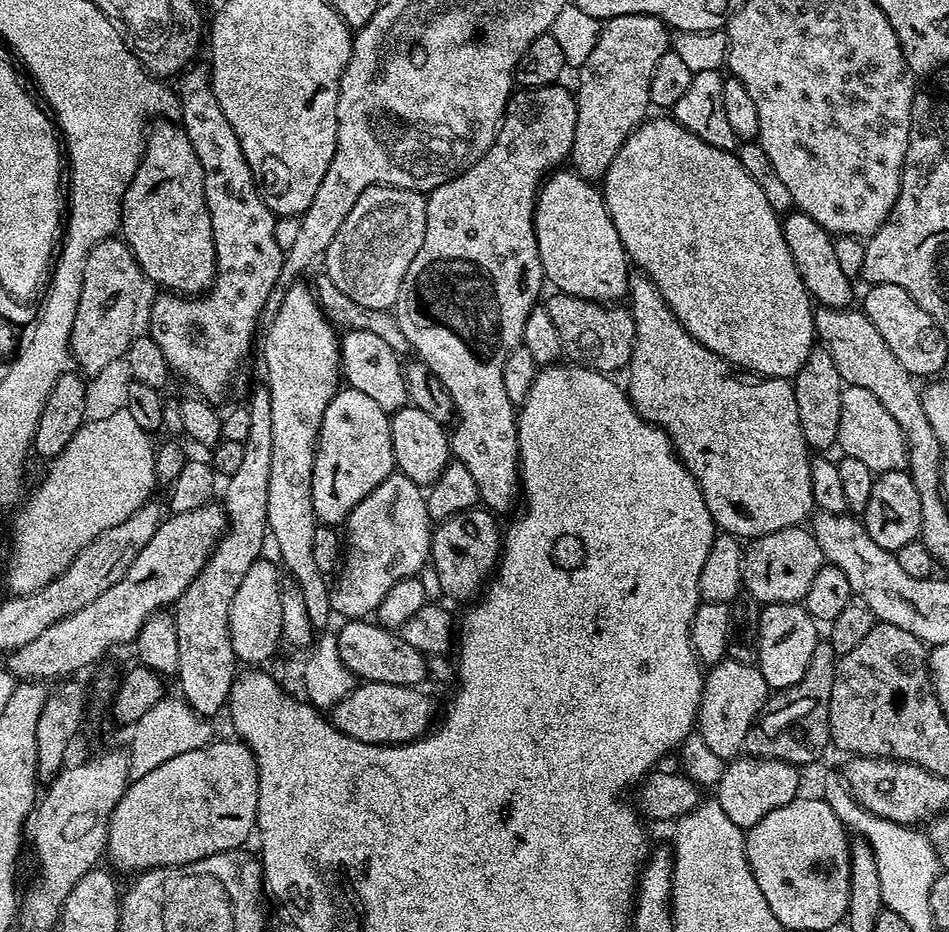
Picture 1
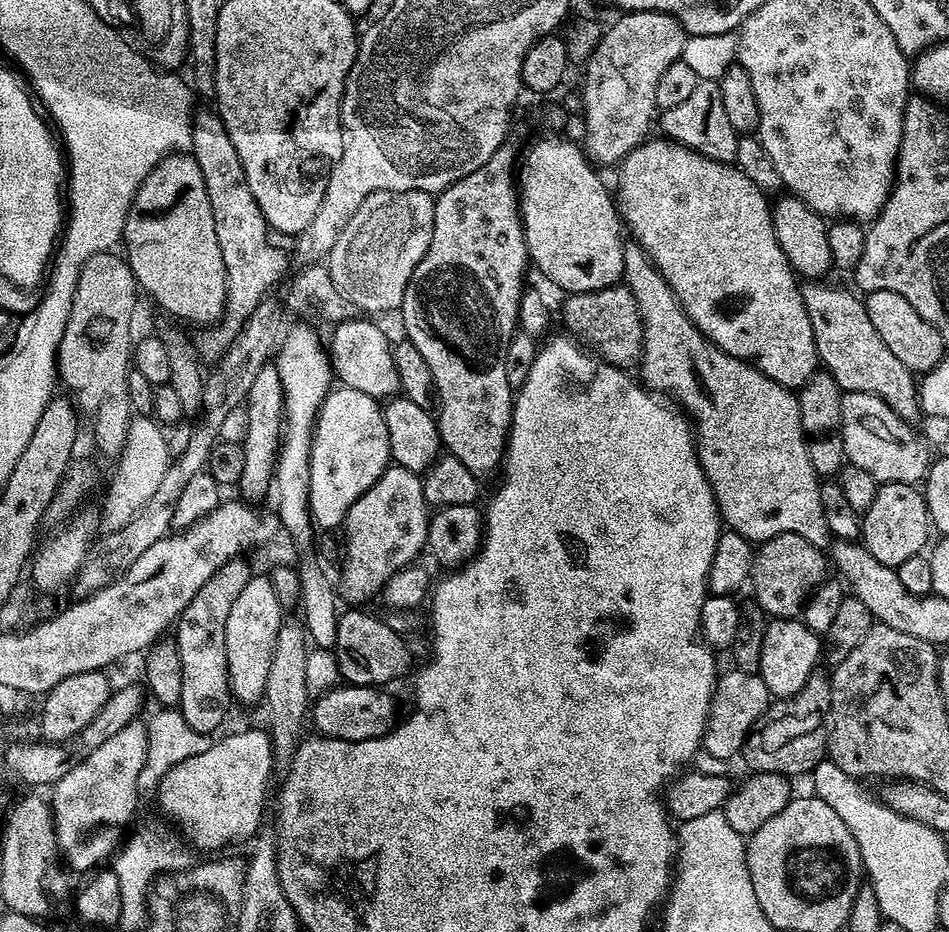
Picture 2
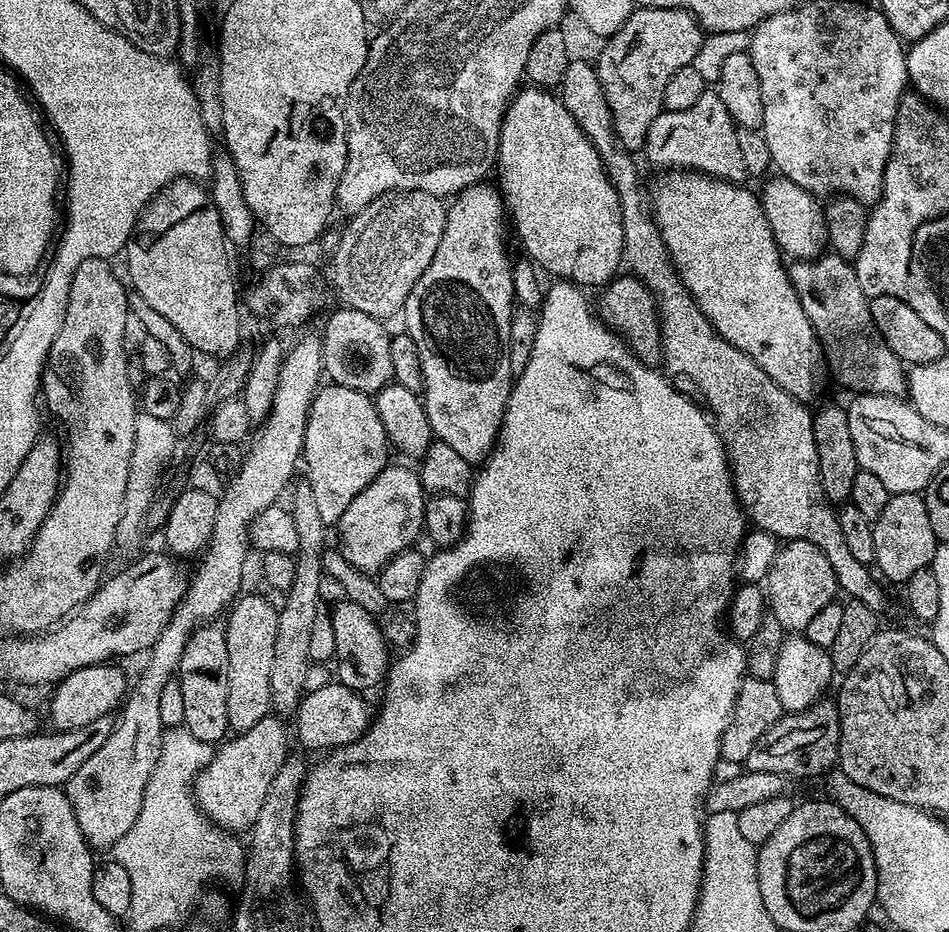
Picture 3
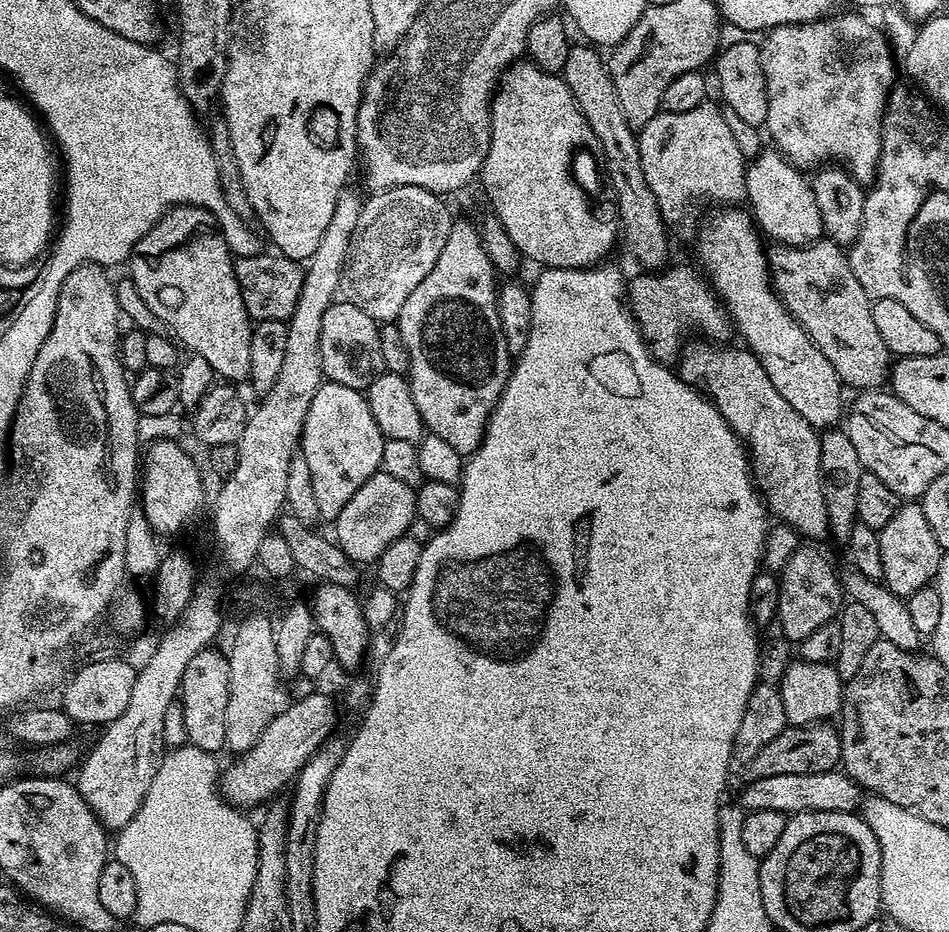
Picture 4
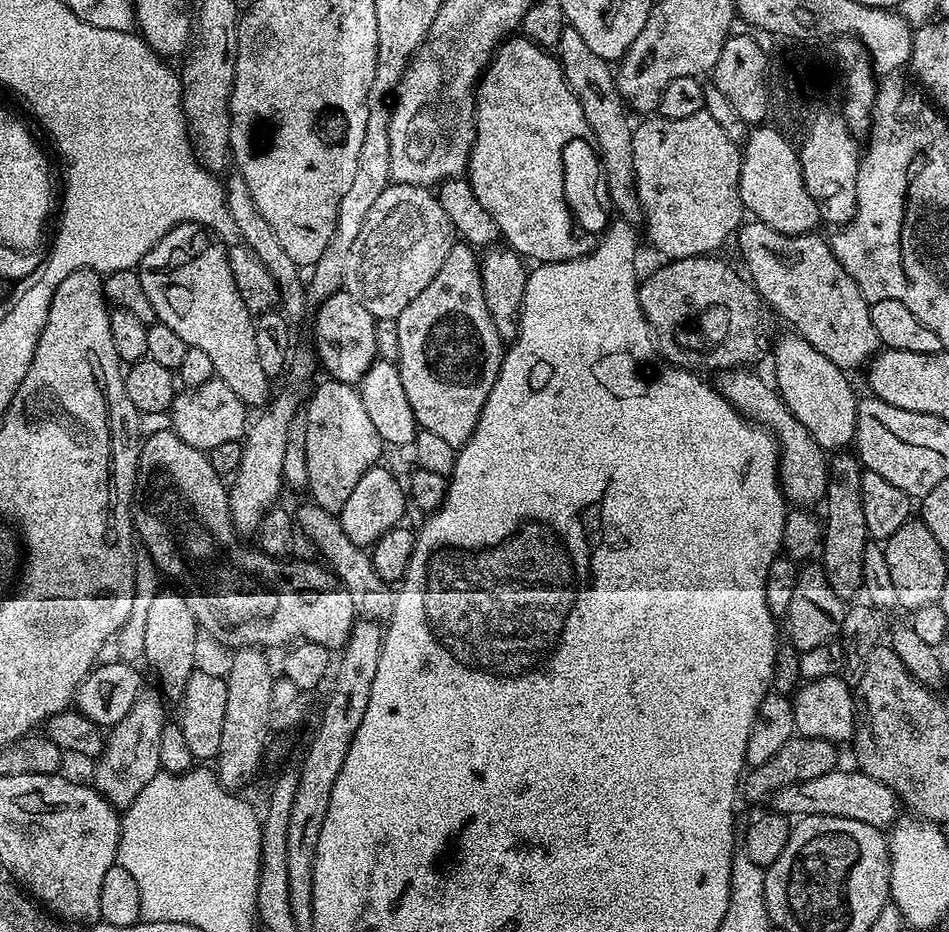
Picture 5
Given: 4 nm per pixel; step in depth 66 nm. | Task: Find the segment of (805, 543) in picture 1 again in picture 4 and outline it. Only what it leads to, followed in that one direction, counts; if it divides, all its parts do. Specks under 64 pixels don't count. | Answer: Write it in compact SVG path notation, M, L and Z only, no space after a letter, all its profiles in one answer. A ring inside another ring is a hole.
M801 546L778 572L778 591L780 597L776 603L776 616L782 624L782 630L788 640L799 642L810 638L818 626L826 626L837 619L842 607L842 580L832 569L832 564L819 552L819 547Z

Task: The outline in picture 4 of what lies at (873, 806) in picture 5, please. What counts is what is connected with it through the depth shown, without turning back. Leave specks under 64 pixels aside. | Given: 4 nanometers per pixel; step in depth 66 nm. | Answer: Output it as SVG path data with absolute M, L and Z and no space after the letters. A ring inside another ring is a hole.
M843 771L814 774L774 774L774 778L749 779L740 792L739 807L745 813L778 810L785 814L798 812L856 812L862 804L862 789Z

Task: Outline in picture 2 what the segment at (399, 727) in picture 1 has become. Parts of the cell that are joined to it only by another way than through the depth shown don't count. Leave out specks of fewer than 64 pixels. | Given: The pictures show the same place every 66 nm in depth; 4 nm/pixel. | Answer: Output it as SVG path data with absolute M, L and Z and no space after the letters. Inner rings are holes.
M348 684L331 688L321 696L315 697L310 708L310 724L319 735L329 740L349 740L362 742L383 736L397 723L396 704L387 696L387 691L376 686Z

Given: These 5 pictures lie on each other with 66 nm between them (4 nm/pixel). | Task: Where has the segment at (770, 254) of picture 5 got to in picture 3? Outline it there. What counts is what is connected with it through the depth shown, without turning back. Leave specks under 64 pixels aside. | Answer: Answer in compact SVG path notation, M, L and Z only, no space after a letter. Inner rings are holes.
M821 254L814 260L801 260L793 265L787 269L787 276L820 340L831 375L848 384L852 394L903 397L908 391L906 365L886 346L874 326L870 298L858 286L855 267L835 254Z

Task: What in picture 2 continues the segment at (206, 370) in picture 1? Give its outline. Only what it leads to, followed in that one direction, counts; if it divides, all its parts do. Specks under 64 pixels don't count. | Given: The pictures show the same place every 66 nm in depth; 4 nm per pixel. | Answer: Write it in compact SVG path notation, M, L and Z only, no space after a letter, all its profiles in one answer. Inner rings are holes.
M197 111L193 115L190 154L198 162L206 182L206 194L210 194L218 246L222 246L222 262L226 262L228 295L224 315L217 323L205 327L201 331L204 333L195 337L194 343L201 357L219 358L239 335L254 306L258 306L258 302L273 291L272 287L280 279L285 279L290 268L290 256L287 251L284 253L268 241L270 229L266 218L262 210L258 210L258 202L254 202L250 186L246 186L246 174L242 170L242 162L238 162L238 150L234 150L234 142L230 142L230 134L226 134L226 126L215 111Z

